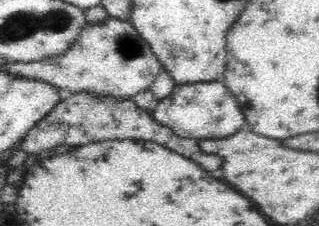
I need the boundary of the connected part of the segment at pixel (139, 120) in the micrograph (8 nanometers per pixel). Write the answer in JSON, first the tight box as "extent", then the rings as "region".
{"extent":[20,93,222,171],"region":[[[74,93],[63,97],[40,121],[23,137],[20,149],[29,155],[50,151],[62,145],[86,145],[110,140],[143,139],[159,143],[177,154],[202,165],[206,171],[214,171],[222,167],[222,159],[218,155],[206,155],[200,151],[198,139],[184,138],[176,135],[167,126],[152,119],[151,109],[144,110],[131,99],[114,99],[107,95],[95,93]]]}

